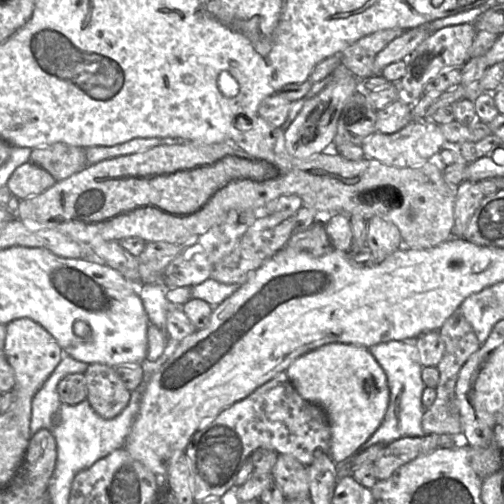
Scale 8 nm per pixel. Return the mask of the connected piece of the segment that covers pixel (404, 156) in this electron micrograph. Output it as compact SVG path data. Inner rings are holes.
M431 120L412 121L392 134L375 132L366 137L361 147L365 158L373 158L385 165L398 168L417 167L435 159L445 142L440 125Z

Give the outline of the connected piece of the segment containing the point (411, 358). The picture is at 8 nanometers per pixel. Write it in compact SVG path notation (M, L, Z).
M388 341L368 348L370 354L384 371L388 388L388 406L377 430L360 446L358 451L363 451L374 444L388 445L392 441L403 437L421 437L425 433L422 429L422 417L425 408L421 404L421 395L426 387L421 379L419 354L413 342Z

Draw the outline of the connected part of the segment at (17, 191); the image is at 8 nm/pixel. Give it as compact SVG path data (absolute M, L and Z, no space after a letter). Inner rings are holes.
M28 161L13 171L6 186L12 195L24 199L43 193L56 182L47 170Z

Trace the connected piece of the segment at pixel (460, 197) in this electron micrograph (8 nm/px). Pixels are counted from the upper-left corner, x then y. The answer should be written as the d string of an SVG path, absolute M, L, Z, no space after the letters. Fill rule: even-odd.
M463 181L455 187L453 237L463 238L472 215L484 197L477 182Z

